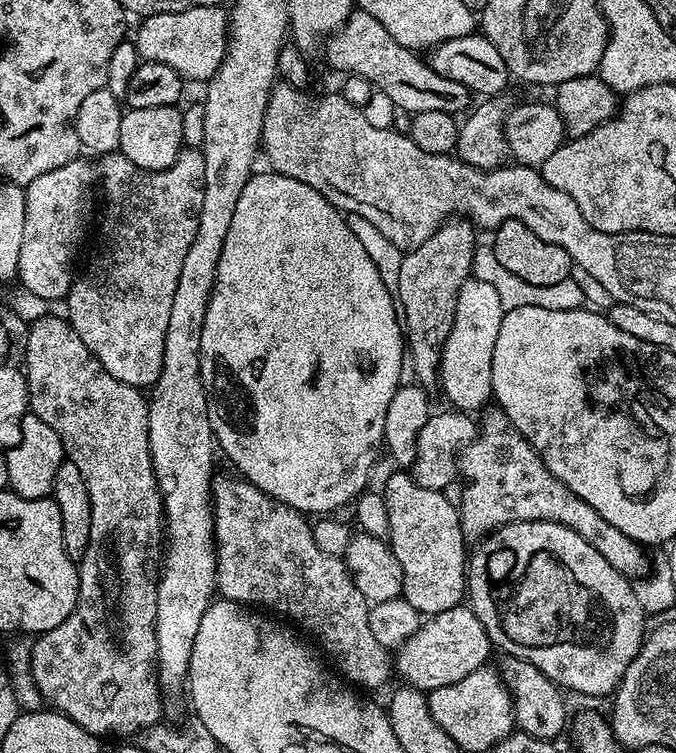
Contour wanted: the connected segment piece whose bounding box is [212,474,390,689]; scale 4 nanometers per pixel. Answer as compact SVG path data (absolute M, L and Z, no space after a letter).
M216 474L212 478L212 530L216 537L216 592L223 599L232 600L235 604L255 606L257 609L267 610L272 614L281 612L282 615L289 616L293 620L293 622L291 621L293 625L301 624L309 632L309 634L307 633L309 637L316 636L317 641L315 640L315 643L317 645L320 643L324 647L325 653L323 652L323 655L329 661L332 659L336 663L334 665L335 671L349 685L355 686L357 689L382 687L388 680L388 672L390 676L390 652L389 649L383 648L378 642L374 642L374 633L370 630L370 620L368 618L370 605L366 598L362 598L362 590L358 590L358 586L354 586L354 582L348 573L348 567L344 565L343 559L330 554L322 554L322 550L318 550L318 546L314 543L312 524L309 521L304 521L307 520L305 513L297 512L295 508L288 508L285 504L272 500L262 490L258 490L251 482L241 478L239 475L231 475L220 476L220 474Z

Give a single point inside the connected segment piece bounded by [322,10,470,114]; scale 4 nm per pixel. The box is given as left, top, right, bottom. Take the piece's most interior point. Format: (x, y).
(362, 47)

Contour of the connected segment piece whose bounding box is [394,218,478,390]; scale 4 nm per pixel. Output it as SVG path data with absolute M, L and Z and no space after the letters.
M449 218L441 224L439 230L430 234L422 246L412 252L405 252L399 257L396 270L395 299L402 313L402 328L406 333L406 352L410 357L410 368L416 371L415 383L425 390L432 390L440 382L440 359L444 343L450 338L450 330L454 326L454 314L458 306L458 290L462 290L464 281L472 276L472 259L478 247L477 229L467 218Z

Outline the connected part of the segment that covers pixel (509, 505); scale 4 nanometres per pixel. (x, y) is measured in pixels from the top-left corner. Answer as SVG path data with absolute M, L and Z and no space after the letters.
M498 406L483 409L478 420L476 437L465 446L458 457L458 476L464 479L464 489L458 499L460 525L465 537L476 542L496 531L503 524L517 524L519 520L549 520L555 524L574 530L618 574L627 576L635 582L653 571L654 564L648 561L645 545L636 540L626 538L622 530L610 526L606 518L598 514L598 510L590 510L582 498L578 498L542 462L542 458L530 446L526 437L506 418L506 414Z

